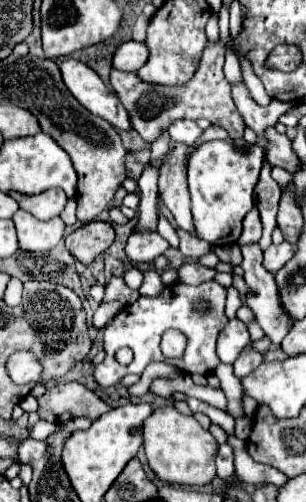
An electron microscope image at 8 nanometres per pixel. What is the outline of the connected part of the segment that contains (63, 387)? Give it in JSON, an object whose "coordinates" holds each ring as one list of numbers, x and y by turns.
{"coordinates":[[62,381,46,389,46,393,38,397,38,405,40,419,50,423,62,423,82,415,94,421,112,409,94,391,74,381]]}

